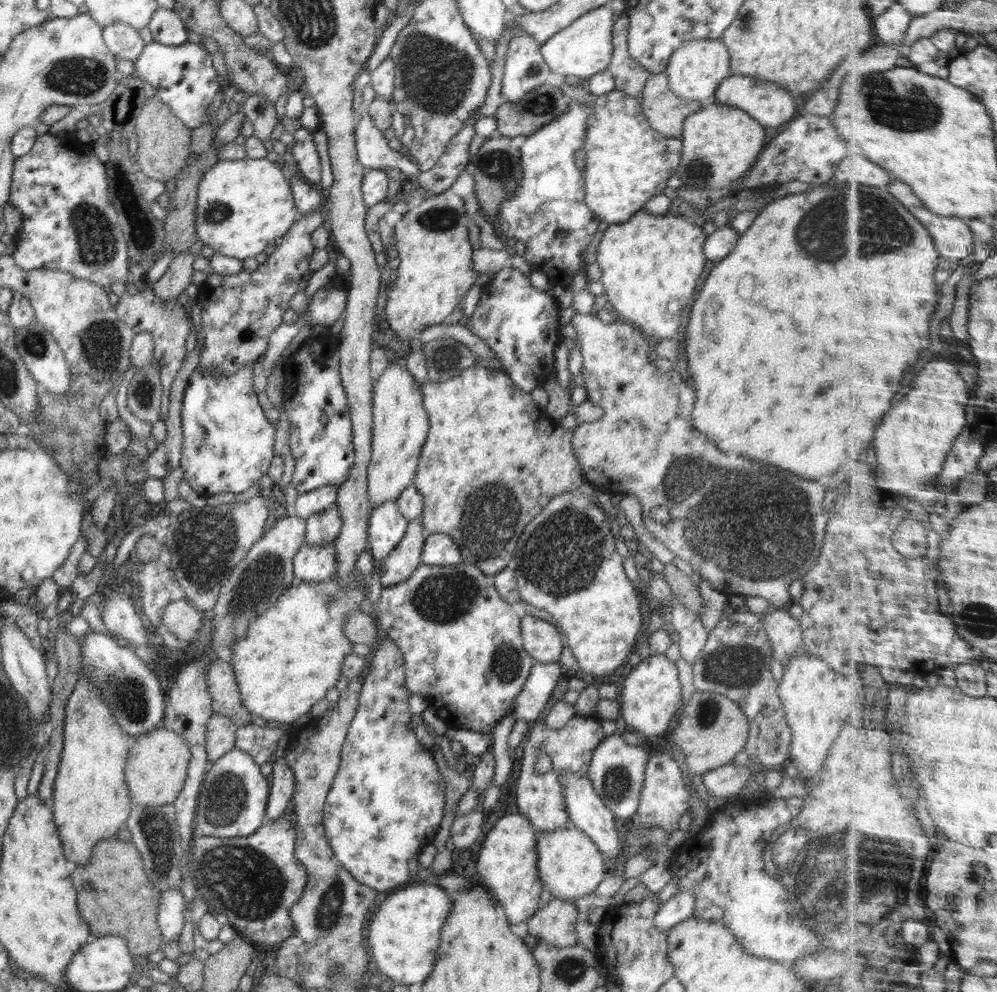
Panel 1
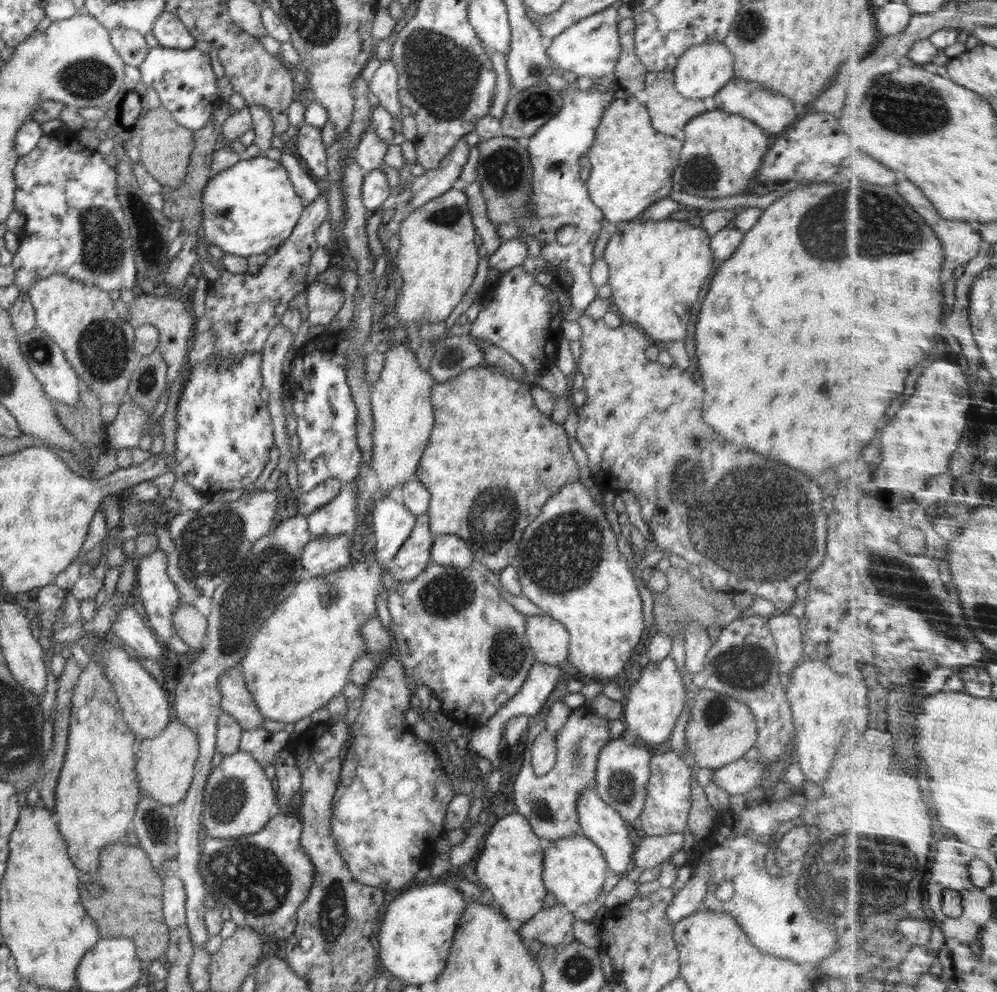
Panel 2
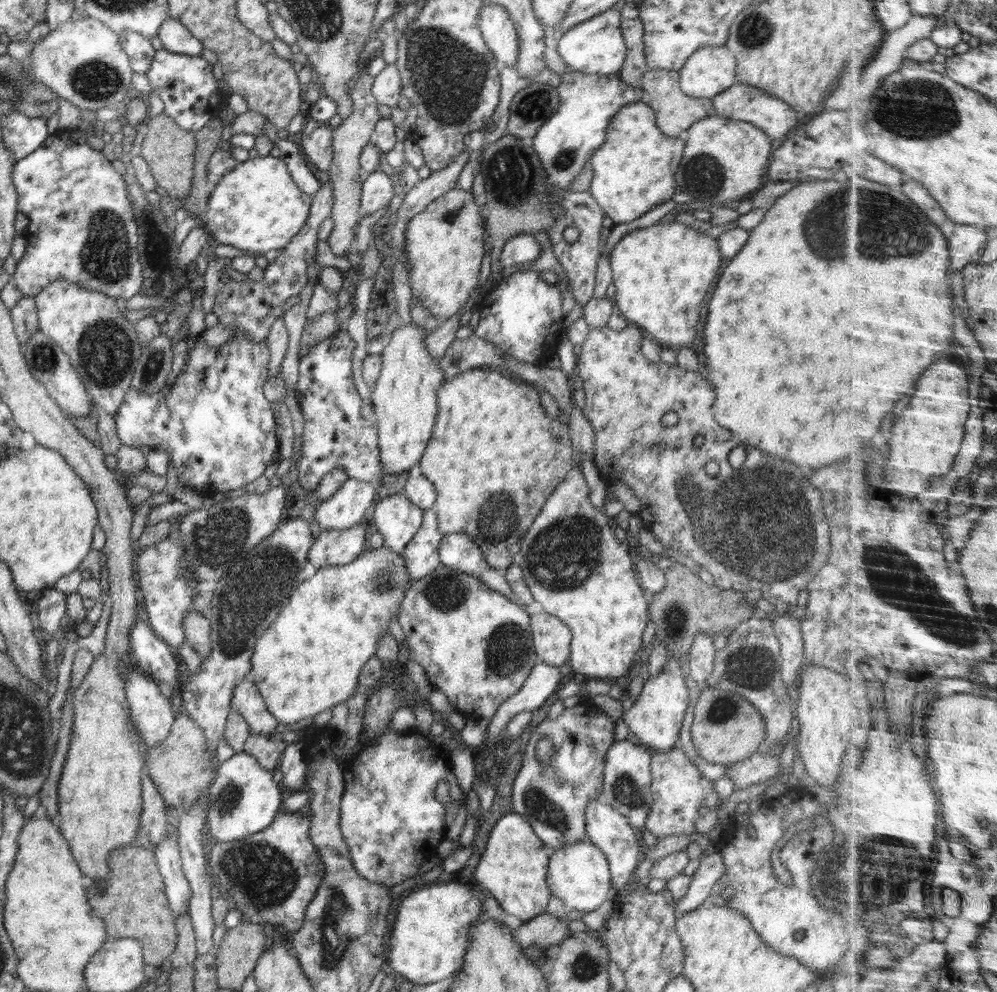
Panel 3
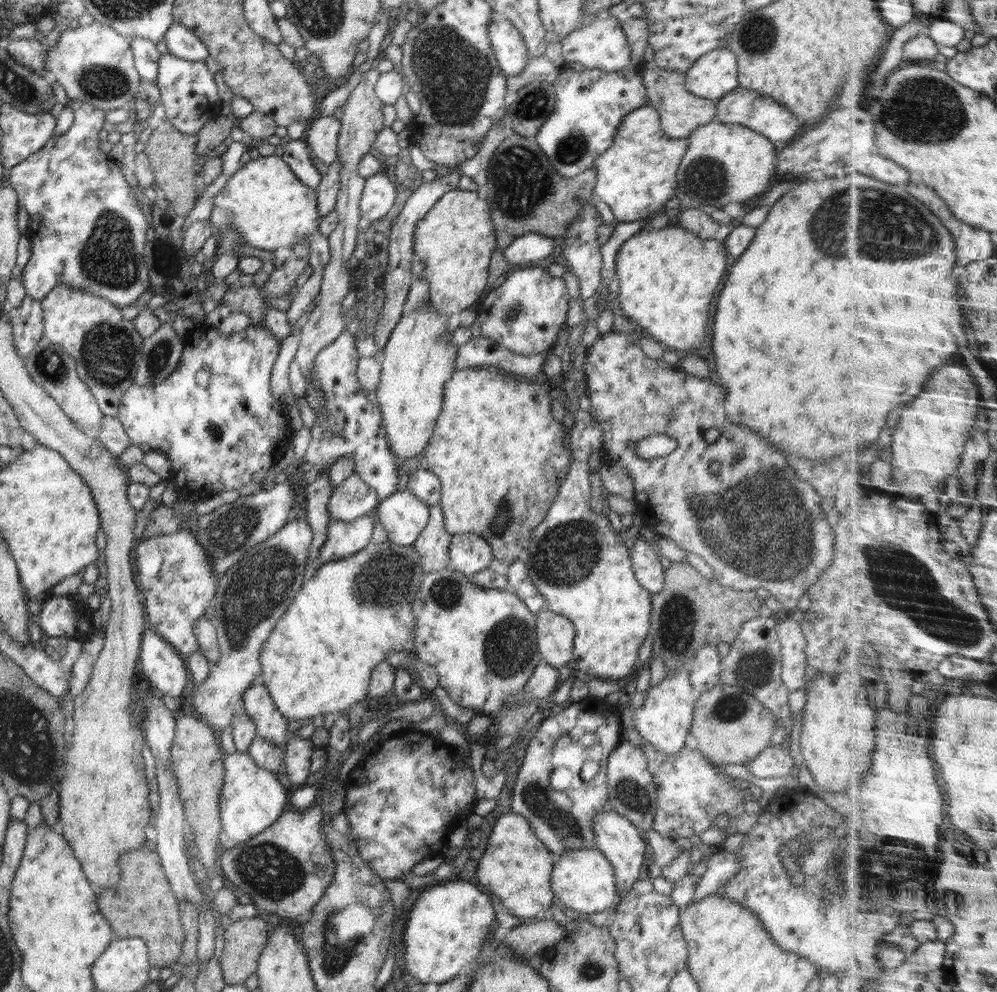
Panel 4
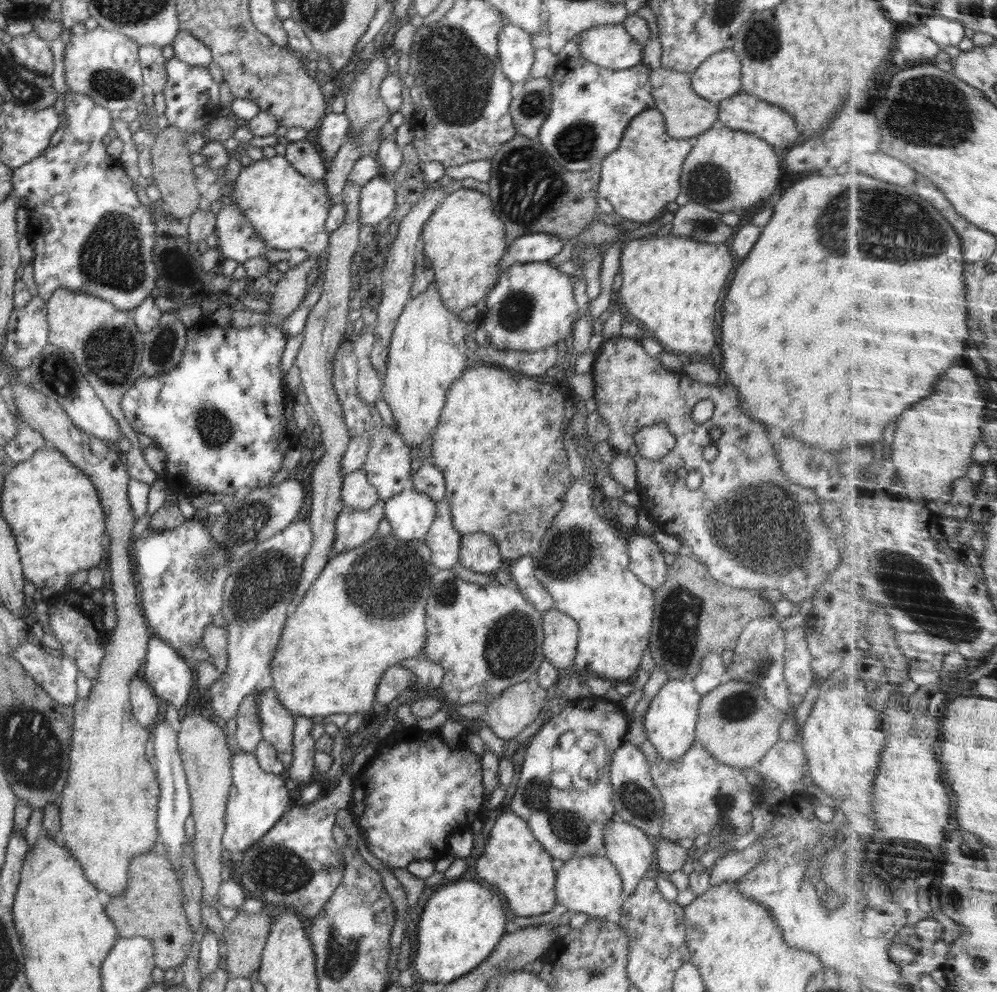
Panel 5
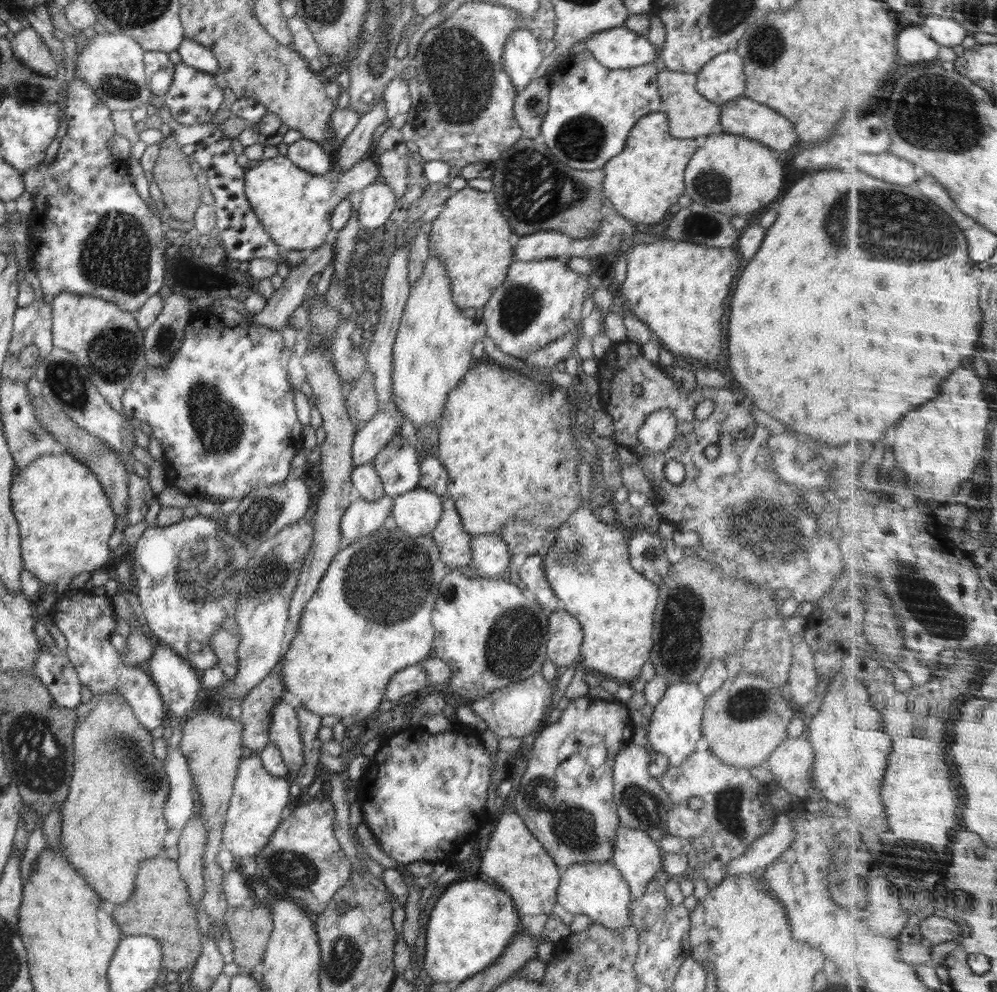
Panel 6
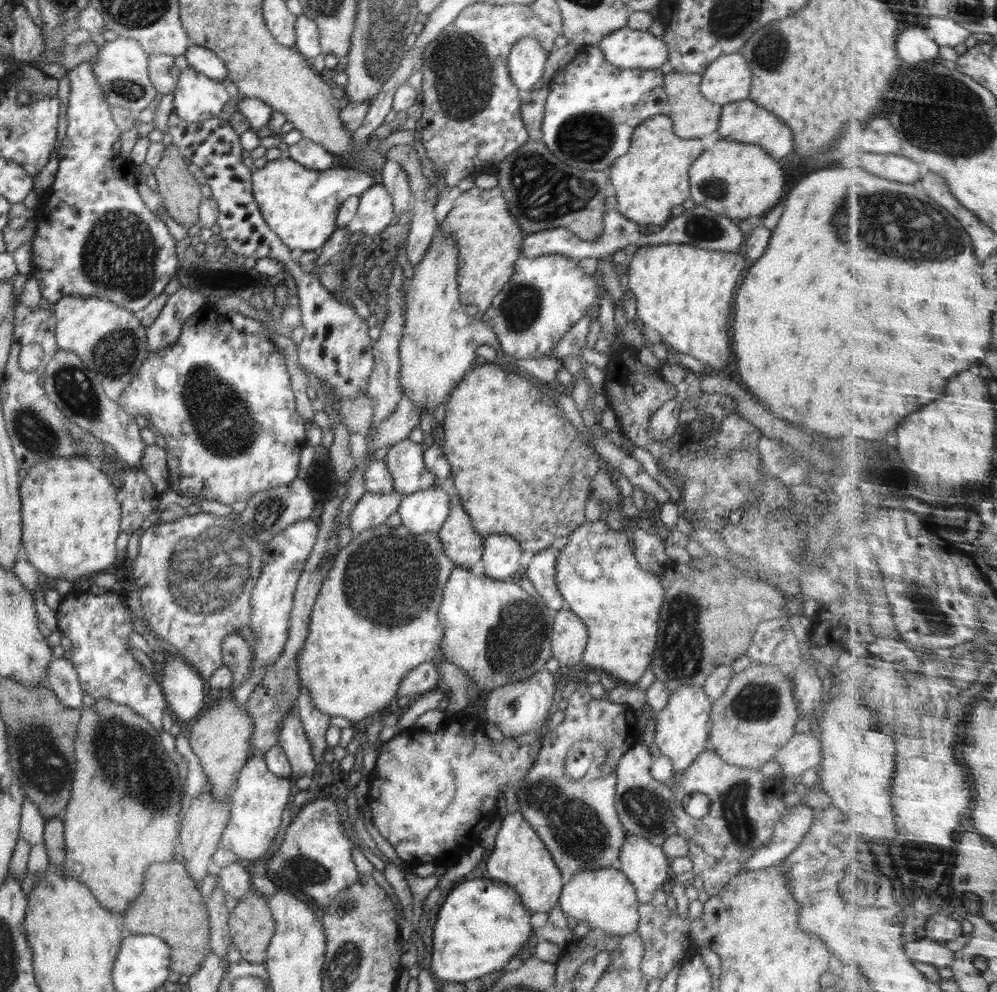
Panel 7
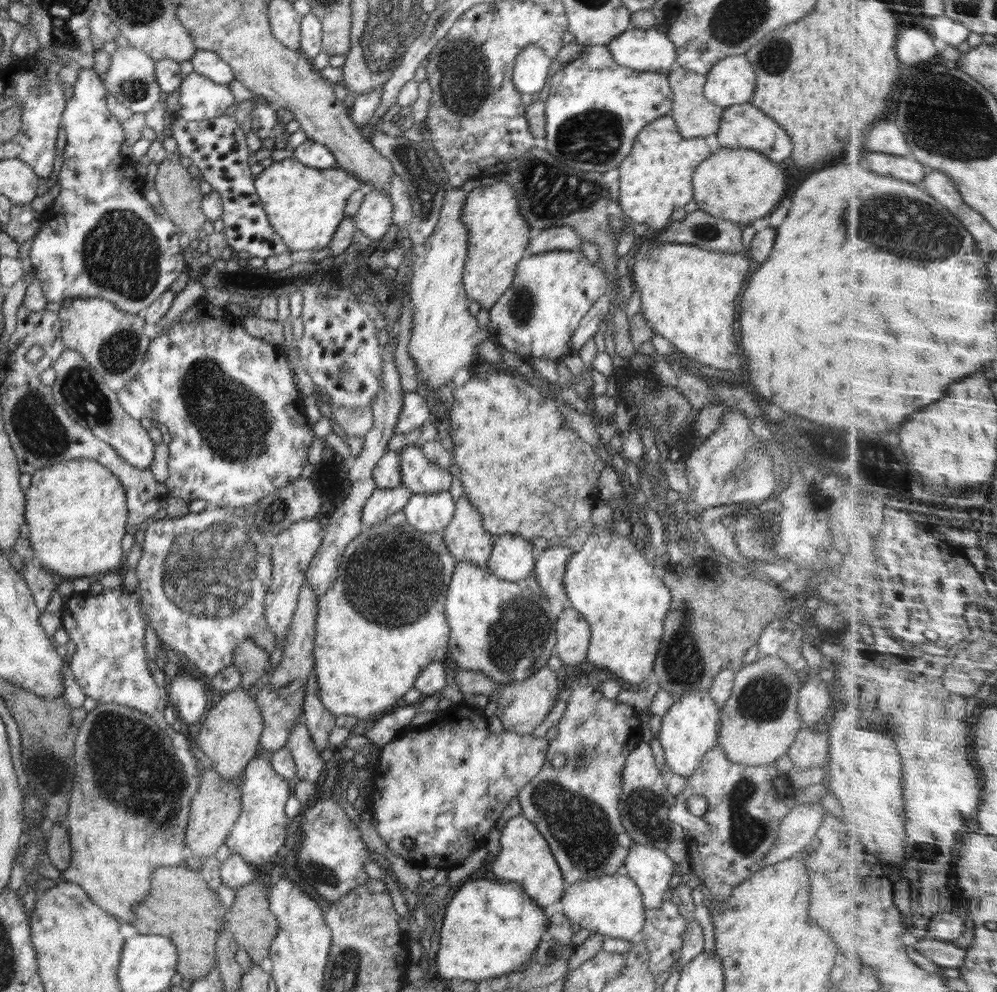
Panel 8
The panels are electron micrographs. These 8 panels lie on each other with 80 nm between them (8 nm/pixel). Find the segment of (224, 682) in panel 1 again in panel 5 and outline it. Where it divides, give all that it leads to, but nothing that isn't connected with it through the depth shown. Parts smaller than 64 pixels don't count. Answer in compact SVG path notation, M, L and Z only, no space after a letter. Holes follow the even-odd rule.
M274 687L261 690L257 696L257 715L262 738L277 750L278 758L289 767L293 757L293 728L295 717L278 700Z

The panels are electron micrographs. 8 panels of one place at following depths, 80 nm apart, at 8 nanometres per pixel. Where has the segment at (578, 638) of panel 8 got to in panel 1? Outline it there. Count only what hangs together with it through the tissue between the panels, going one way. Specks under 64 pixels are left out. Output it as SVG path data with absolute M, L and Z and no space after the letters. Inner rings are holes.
M523 614L521 617L521 637L523 647L537 663L560 663L562 643L566 638L548 621L534 615Z

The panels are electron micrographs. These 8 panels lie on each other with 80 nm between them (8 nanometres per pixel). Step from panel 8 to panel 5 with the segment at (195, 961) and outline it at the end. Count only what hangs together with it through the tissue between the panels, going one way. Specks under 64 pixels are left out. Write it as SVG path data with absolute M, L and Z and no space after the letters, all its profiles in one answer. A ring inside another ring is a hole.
M154 852L133 856L129 862L127 889L116 897L110 897L105 911L119 936L146 937L154 947L155 966L164 971L178 969L192 948L194 932L184 912L181 881L175 876L171 862Z

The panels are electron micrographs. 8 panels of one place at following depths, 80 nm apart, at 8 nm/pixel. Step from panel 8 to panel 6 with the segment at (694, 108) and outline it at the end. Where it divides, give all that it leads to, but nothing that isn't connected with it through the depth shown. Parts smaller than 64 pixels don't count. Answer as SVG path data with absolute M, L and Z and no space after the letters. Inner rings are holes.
M662 70L658 72L658 92L662 105L664 105L664 114L668 119L669 133L678 139L703 139L710 135L712 128L720 124L720 106L709 102L698 94L695 85L698 82L698 76L686 72L675 72Z

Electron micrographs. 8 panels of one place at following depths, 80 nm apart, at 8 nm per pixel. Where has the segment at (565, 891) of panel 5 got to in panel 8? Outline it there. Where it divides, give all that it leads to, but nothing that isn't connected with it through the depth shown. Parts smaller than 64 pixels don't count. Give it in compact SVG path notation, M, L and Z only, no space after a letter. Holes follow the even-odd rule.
M623 871L599 877L586 877L584 880L576 881L564 892L561 902L562 912L572 922L576 922L581 928L586 928L591 933L601 934L604 938L620 938L629 941L640 939L641 930L645 923L646 906L644 906L642 893L638 886Z

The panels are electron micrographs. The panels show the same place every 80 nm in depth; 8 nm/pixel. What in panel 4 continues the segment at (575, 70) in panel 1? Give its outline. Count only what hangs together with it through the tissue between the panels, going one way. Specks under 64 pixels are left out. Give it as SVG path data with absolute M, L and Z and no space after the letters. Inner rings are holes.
M600 15L579 29L574 29L562 40L562 60L566 63L580 63L588 69L615 72L627 69L632 62L632 51L624 35L621 22L610 15Z

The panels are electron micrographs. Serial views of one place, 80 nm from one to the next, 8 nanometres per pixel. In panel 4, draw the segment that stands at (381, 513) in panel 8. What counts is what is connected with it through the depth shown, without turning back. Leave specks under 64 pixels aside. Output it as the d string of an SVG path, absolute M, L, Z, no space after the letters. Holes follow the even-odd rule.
M368 514L352 522L330 521L328 538L320 552L322 563L344 560L368 546L376 521L377 517Z

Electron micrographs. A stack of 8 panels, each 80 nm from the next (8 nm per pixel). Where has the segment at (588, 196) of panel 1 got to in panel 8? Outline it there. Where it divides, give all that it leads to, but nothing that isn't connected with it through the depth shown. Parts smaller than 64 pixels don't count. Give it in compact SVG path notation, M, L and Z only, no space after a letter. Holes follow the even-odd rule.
M669 115L653 120L642 128L634 141L632 152L617 168L620 171L619 204L623 210L622 214L631 218L632 222L648 224L654 230L665 229L672 221L670 218L672 212L677 208L684 208L693 198L692 178L696 167L712 152L704 139L704 137L686 139L680 136L675 120Z

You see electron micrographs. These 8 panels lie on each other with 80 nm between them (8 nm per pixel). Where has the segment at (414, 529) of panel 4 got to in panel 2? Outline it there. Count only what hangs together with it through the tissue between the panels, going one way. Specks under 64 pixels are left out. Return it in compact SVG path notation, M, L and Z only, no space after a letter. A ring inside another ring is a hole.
M387 496L375 499L373 505L372 530L376 546L370 553L383 568L387 568L402 544L410 538L418 517L412 515L402 503Z

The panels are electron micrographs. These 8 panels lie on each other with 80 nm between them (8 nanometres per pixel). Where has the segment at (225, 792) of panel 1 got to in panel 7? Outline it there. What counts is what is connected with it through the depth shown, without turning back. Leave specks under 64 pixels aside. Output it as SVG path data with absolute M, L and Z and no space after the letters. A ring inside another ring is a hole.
M248 757L230 794L229 823L222 833L221 847L234 852L239 860L250 860L254 864L264 858L276 844L274 838L280 832L282 812L289 804L290 790L288 778L270 772L263 757Z

